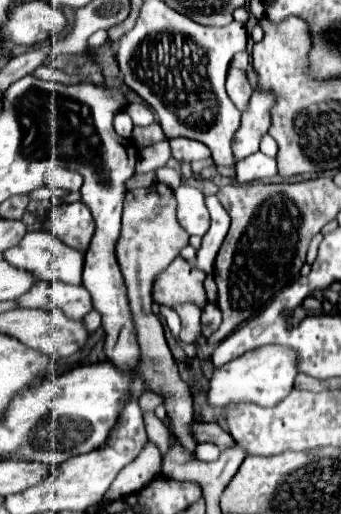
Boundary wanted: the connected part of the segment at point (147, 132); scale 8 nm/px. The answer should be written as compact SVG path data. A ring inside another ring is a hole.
M152 123L148 127L136 127L134 129L134 135L132 139L140 145L140 147L148 147L148 145L154 145L158 141L164 139L164 133L162 133L162 127L158 123Z

